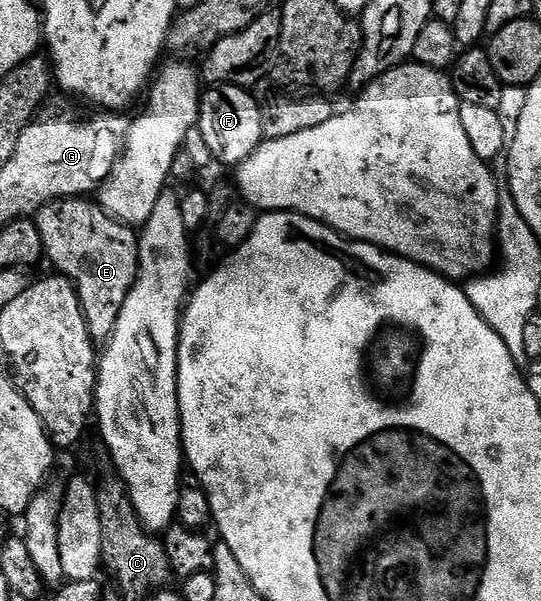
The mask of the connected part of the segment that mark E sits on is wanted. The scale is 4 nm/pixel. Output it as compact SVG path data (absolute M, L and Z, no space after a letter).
M84 197L49 202L35 215L42 247L58 275L74 283L94 343L108 343L119 312L137 279L139 234L132 226L106 214L96 201Z

